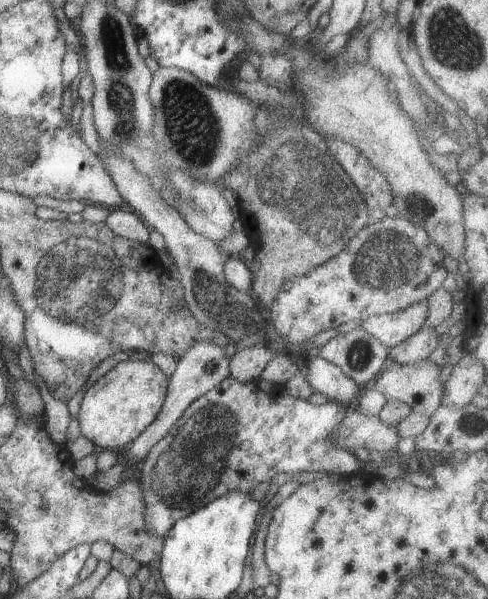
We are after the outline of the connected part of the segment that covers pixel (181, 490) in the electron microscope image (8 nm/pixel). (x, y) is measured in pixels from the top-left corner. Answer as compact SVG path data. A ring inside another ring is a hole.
M229 376L224 379L219 385L213 387L213 389L207 391L205 395L198 397L187 409L185 413L179 418L179 421L175 423L175 427L163 437L153 449L147 454L147 457L143 460L143 469L139 475L141 481L141 489L143 489L143 499L145 501L144 513L147 521L147 531L155 537L166 537L169 530L175 525L176 521L195 513L196 510L201 509L207 503L211 503L217 497L225 495L225 493L231 493L239 489L239 491L251 491L253 492L255 487L259 483L265 483L275 477L275 475L283 475L283 473L293 476L297 473L305 473L305 471L325 471L326 474L335 474L342 477L350 476L351 474L360 473L363 469L364 463L362 463L354 453L343 449L343 447L335 447L331 443L331 431L335 427L341 425L341 421L345 419L347 407L337 403L337 401L327 400L322 405L312 405L309 401L302 398L293 397L289 395L284 385L275 385L274 383L267 383L267 381L250 381L249 383L239 383L235 381L233 377Z

